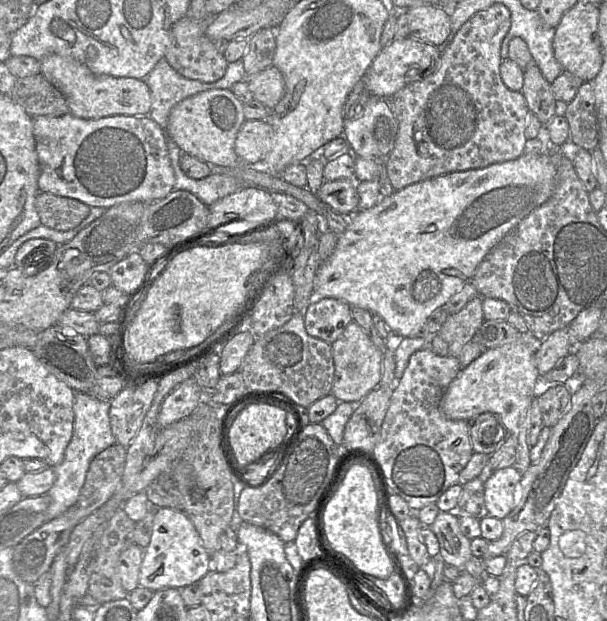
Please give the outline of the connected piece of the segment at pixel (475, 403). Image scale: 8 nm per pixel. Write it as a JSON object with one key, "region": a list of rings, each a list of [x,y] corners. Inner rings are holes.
{"region":[[[531,332],[522,333],[512,343],[485,350],[477,359],[462,368],[445,390],[439,408],[449,420],[469,421],[482,413],[492,413],[500,418],[508,436],[512,437],[516,448],[516,467],[522,474],[530,467],[530,446],[527,442],[528,413],[533,399],[541,388],[541,378],[535,363],[535,354],[541,341]]]}

